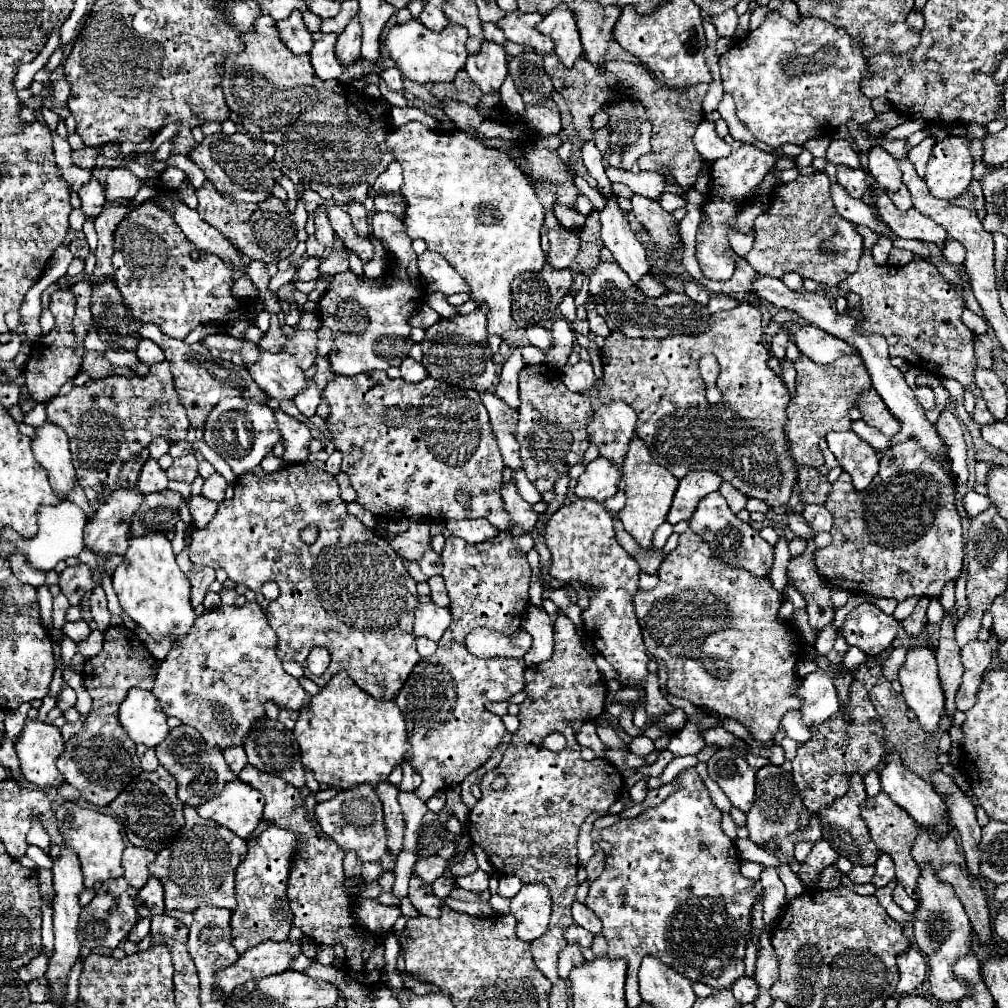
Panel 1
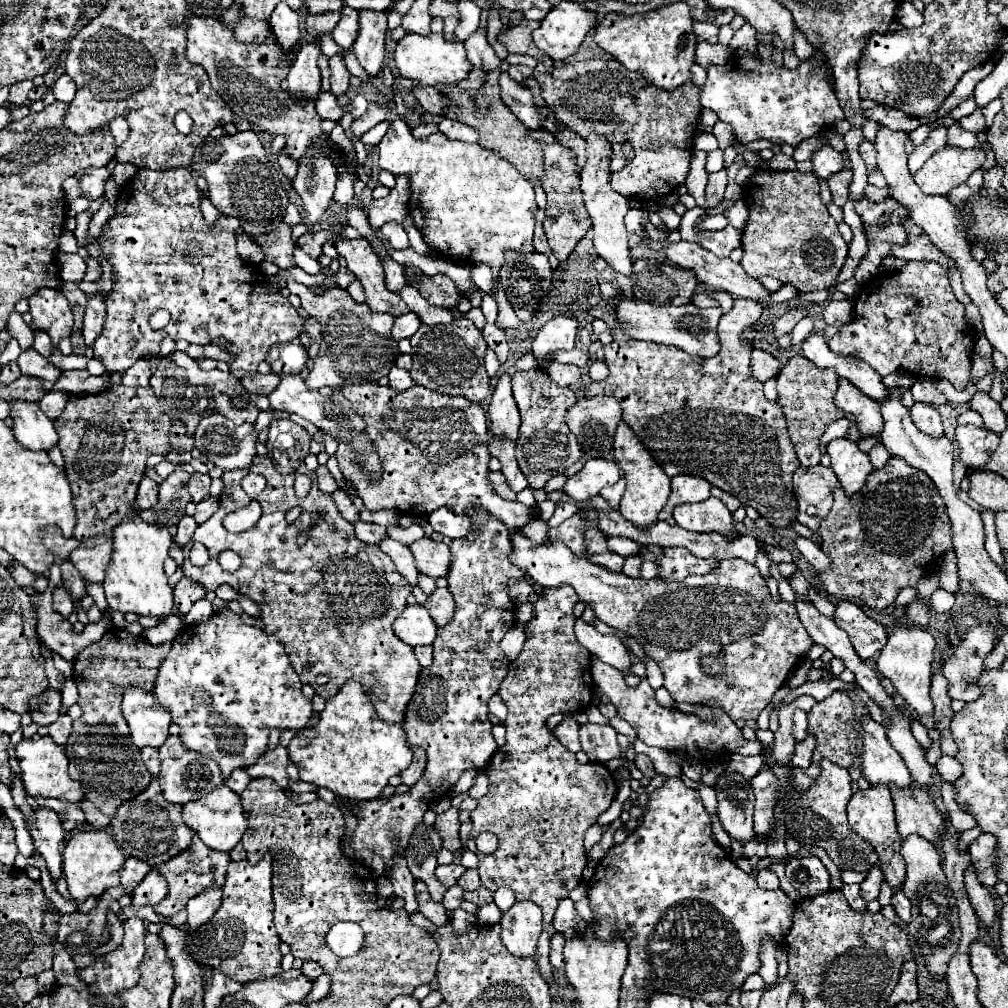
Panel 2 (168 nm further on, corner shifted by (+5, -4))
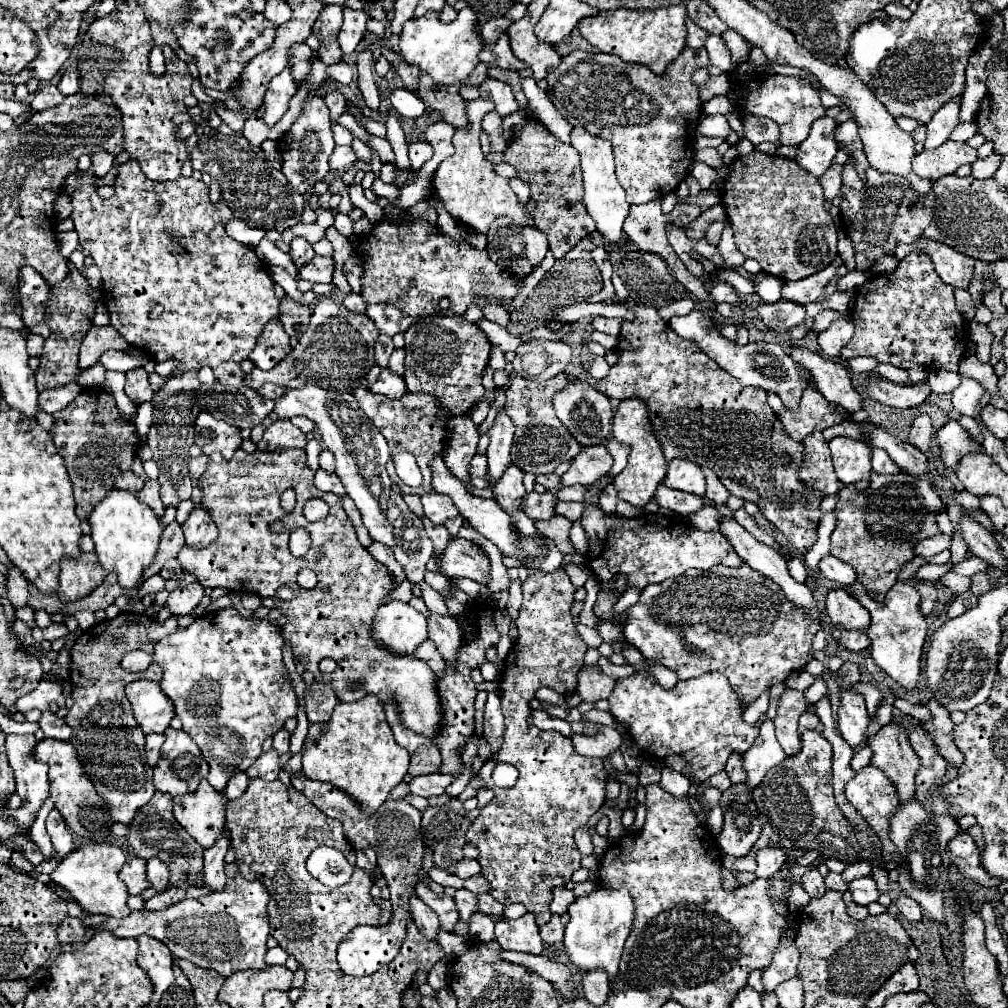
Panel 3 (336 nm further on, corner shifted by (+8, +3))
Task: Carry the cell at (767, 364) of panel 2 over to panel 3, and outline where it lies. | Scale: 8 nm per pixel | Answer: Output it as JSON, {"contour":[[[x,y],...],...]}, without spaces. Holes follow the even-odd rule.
{"contour":[[[693,310],[689,316],[671,318],[669,326],[675,330],[677,336],[695,342],[709,358],[721,364],[721,368],[735,376],[743,386],[763,388],[765,392],[777,394],[783,400],[785,408],[797,408],[797,400],[801,400],[801,392],[805,392],[805,376],[799,372],[797,364],[779,344],[749,342],[747,346],[739,346],[735,342],[729,342],[725,336],[719,334],[717,328],[713,328],[713,320],[707,318],[701,310]]]}

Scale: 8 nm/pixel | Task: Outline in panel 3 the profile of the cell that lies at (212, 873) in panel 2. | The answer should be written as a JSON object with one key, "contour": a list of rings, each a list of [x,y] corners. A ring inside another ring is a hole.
{"contour":[[[169,888],[161,894],[155,894],[153,898],[149,898],[145,902],[147,910],[165,910],[177,902],[181,902],[185,898],[185,888]]]}

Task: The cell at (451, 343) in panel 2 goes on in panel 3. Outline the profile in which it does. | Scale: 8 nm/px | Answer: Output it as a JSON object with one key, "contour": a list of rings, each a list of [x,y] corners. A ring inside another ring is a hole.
{"contour":[[[431,316],[411,324],[405,332],[405,384],[407,392],[431,394],[439,402],[441,416],[467,414],[485,394],[481,374],[489,362],[491,344],[483,330],[461,316]]]}

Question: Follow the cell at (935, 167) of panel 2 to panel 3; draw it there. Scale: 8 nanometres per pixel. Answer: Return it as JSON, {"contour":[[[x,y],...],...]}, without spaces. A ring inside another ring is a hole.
{"contour":[[[945,142],[933,150],[923,150],[913,158],[913,172],[927,180],[953,174],[963,164],[973,164],[977,150],[961,142]]]}

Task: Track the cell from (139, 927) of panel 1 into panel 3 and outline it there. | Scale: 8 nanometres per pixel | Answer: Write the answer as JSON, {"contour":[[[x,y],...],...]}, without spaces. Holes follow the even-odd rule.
{"contour":[[[87,844],[73,850],[67,858],[63,858],[63,862],[51,874],[51,878],[59,886],[63,886],[81,904],[85,912],[125,918],[131,912],[131,908],[127,906],[129,892],[117,876],[123,864],[125,864],[125,854],[121,848],[111,844]]]}

